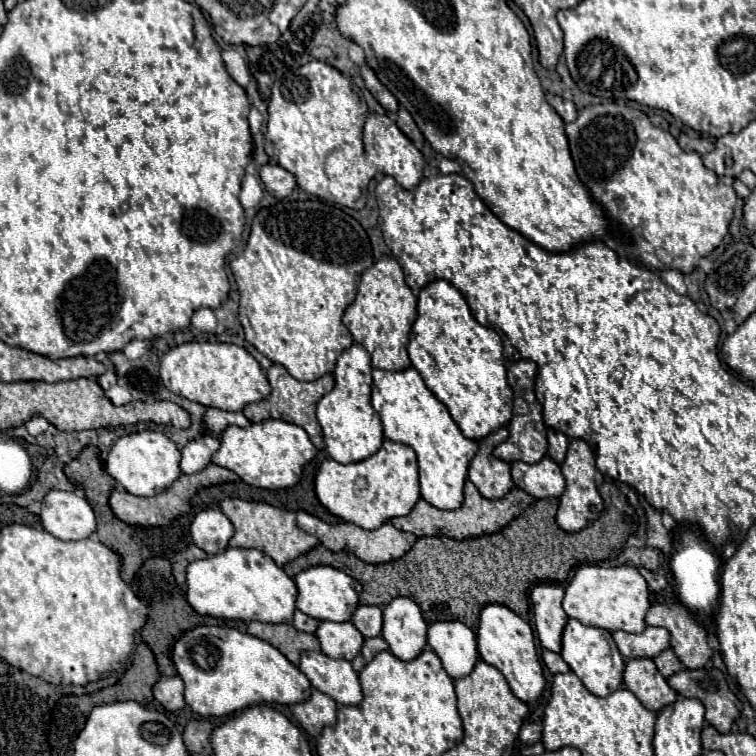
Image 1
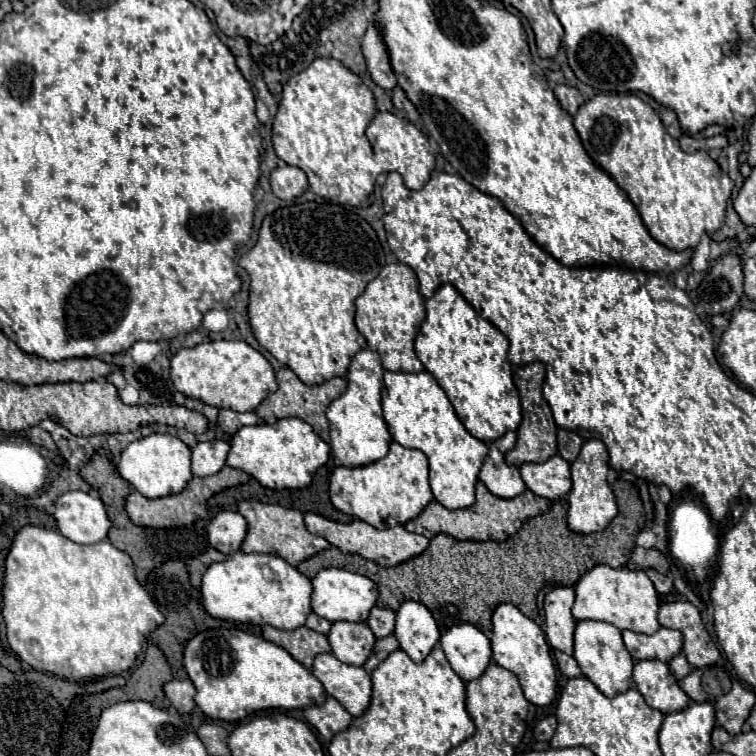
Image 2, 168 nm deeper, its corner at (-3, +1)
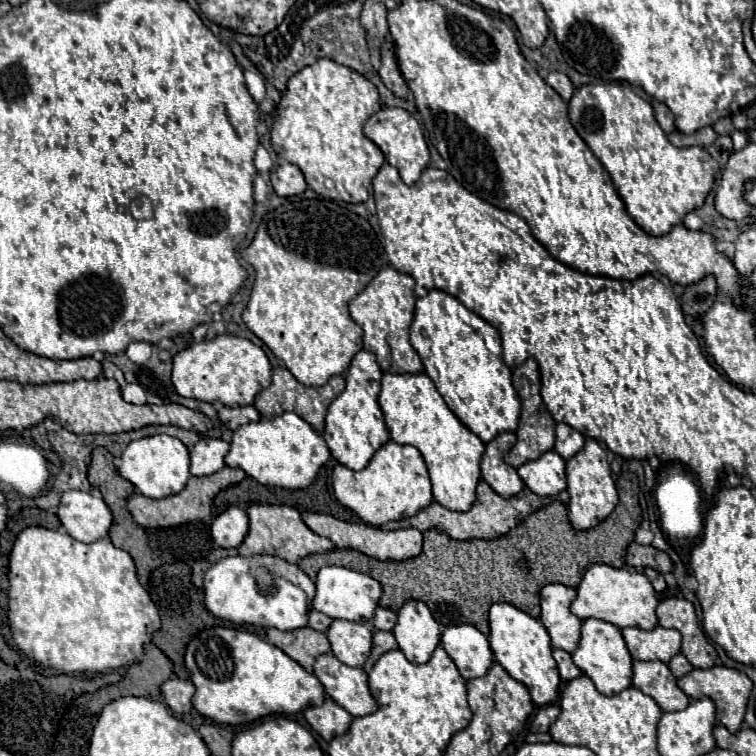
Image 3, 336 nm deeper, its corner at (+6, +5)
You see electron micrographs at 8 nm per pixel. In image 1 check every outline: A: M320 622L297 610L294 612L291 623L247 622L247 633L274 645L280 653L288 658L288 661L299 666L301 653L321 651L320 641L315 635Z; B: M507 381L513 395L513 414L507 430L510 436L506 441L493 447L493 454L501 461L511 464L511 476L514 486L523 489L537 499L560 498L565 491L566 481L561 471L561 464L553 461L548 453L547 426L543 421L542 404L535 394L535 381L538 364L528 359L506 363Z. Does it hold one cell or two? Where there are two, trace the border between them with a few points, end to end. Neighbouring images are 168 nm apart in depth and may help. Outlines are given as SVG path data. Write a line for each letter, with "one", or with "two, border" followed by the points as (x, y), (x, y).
A: two, border (290, 624), (293, 624), (300, 630), (314, 634)
B: two, border (546, 456), (538, 462), (531, 463), (516, 460), (510, 463)

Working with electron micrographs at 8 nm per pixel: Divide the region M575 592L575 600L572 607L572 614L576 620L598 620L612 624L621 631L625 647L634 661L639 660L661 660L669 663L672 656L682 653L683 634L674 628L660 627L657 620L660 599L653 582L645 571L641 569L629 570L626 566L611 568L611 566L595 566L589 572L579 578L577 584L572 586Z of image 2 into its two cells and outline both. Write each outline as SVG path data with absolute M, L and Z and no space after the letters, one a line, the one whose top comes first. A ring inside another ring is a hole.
M595 566L579 578L572 586L575 600L572 614L576 620L598 620L612 624L618 630L631 630L643 634L654 634L659 630L657 620L660 599L653 582L641 569L629 570L626 566Z
M660 627L654 634L623 630L621 634L634 661L653 659L669 663L672 656L682 653L683 634L674 628Z

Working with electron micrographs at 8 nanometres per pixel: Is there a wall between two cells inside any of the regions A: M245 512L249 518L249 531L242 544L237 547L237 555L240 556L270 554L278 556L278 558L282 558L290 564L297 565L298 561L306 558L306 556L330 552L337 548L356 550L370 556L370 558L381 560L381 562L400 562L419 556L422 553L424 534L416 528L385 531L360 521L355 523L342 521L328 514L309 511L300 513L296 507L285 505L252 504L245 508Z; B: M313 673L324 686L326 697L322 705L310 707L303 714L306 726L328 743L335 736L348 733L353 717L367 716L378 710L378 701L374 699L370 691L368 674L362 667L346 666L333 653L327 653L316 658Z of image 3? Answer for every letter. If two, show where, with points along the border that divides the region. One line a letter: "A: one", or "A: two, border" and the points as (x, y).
A: two, border (301, 513), (301, 519), (311, 529), (327, 537), (337, 547)
B: two, border (326, 696), (332, 697), (353, 716)

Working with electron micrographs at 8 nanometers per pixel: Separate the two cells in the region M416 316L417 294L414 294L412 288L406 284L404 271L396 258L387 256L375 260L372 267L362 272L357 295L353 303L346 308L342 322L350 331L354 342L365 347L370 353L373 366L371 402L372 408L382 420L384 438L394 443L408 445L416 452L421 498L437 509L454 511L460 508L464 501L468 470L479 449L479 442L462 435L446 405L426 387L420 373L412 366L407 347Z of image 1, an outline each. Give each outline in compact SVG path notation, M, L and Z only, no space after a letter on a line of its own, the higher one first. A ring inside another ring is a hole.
M393 256L375 260L372 267L364 270L358 284L357 295L344 312L342 322L350 331L355 343L359 343L370 353L372 366L375 369L404 371L412 366L407 347L411 336L412 325L417 316L417 294L406 284L405 274Z
M413 366L404 371L373 368L372 408L380 415L384 438L412 447L419 467L421 498L446 511L460 508L468 470L479 449L479 442L462 435L448 408L426 387Z

